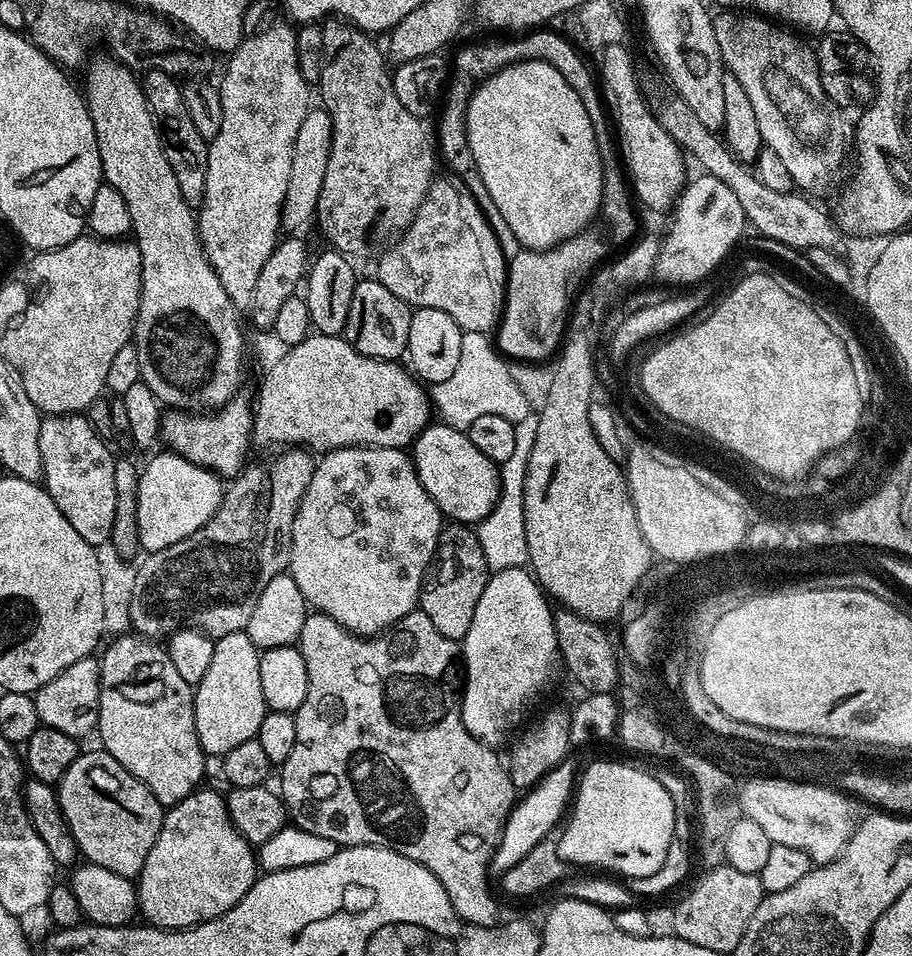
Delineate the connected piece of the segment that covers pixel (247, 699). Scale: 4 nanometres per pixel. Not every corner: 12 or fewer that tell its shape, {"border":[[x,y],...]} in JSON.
{"border":[[219,637],[194,718],[223,758],[255,740],[265,714],[261,649]]}

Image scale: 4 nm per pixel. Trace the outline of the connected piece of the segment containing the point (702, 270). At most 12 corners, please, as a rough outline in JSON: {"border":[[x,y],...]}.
{"border":[[687,181],[654,276],[704,282],[746,229],[734,190]]}

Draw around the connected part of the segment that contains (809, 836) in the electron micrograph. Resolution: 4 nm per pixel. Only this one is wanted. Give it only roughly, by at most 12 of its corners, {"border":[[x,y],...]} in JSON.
{"border":[[770,776],[744,808],[773,844],[816,866],[843,854],[852,796]]}

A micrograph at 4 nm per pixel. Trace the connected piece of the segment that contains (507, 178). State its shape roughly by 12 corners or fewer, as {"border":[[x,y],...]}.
{"border":[[520,60],[480,81],[474,172],[525,249],[597,219],[582,98]]}

